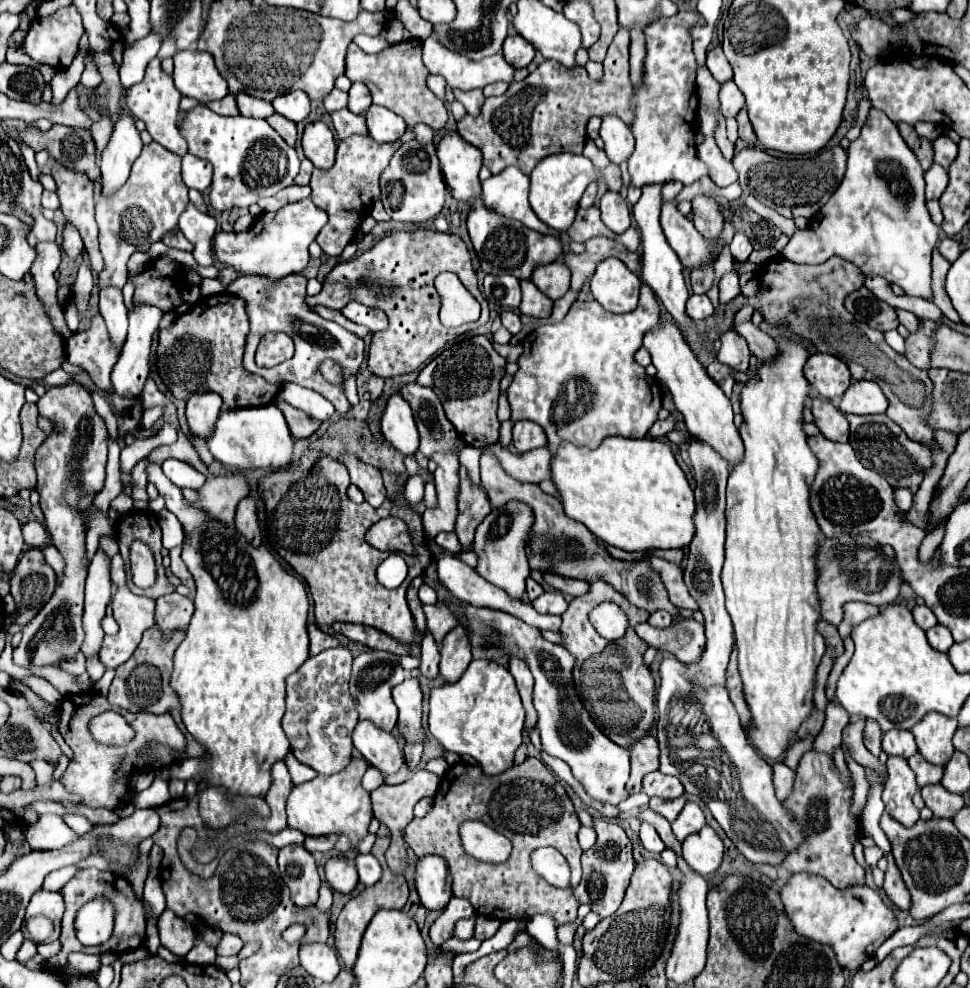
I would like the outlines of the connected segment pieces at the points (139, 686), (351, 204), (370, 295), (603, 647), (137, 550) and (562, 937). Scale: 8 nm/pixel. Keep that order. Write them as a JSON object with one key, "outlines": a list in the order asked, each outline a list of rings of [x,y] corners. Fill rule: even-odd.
{"outlines":[[[[157,625],[147,629],[143,633],[143,641],[139,643],[139,647],[131,655],[131,659],[117,667],[117,675],[115,675],[115,679],[109,687],[109,695],[107,695],[109,703],[123,707],[127,711],[141,709],[141,711],[149,711],[155,715],[169,713],[169,715],[173,715],[175,721],[179,721],[179,729],[185,733],[185,727],[181,721],[181,703],[169,685],[171,671],[173,671],[173,653],[183,637],[185,637],[185,629],[175,629],[173,633],[169,633],[169,637],[165,637]]],[[[351,135],[351,137],[347,137],[347,139],[343,139],[339,143],[337,161],[335,161],[335,165],[331,169],[327,169],[327,171],[315,169],[313,171],[313,177],[311,177],[311,183],[309,183],[311,189],[313,189],[311,201],[315,201],[329,215],[329,223],[317,235],[317,243],[323,249],[323,253],[327,253],[331,257],[339,257],[341,251],[355,239],[355,235],[357,235],[357,221],[365,219],[369,215],[373,203],[379,201],[379,175],[389,165],[389,159],[399,149],[399,145],[401,145],[399,141],[395,141],[395,143],[377,143],[369,135]]],[[[417,229],[411,233],[393,233],[389,237],[379,239],[369,251],[363,255],[339,263],[325,279],[323,289],[315,297],[305,297],[309,307],[323,305],[329,309],[341,309],[351,299],[383,309],[389,317],[389,327],[377,335],[373,335],[371,349],[369,349],[369,371],[379,377],[395,377],[405,375],[419,369],[433,353],[441,351],[447,341],[455,339],[457,335],[477,329],[489,321],[489,307],[483,299],[477,277],[471,265],[471,255],[467,245],[449,233]],[[441,271],[453,271],[461,279],[461,283],[469,289],[469,293],[479,299],[481,303],[481,317],[477,323],[459,327],[459,329],[445,329],[439,321],[439,295],[433,287],[435,277]]],[[[601,579],[593,581],[589,585],[587,595],[579,595],[569,603],[569,609],[561,615],[563,625],[561,633],[567,637],[565,649],[575,655],[575,687],[583,699],[583,705],[591,713],[597,727],[617,745],[629,747],[637,739],[645,737],[647,731],[653,727],[653,703],[655,703],[655,681],[643,663],[643,651],[647,649],[647,643],[637,637],[633,631],[635,623],[643,623],[649,619],[649,611],[643,611],[627,601],[627,597],[619,595],[609,583],[603,583]],[[603,601],[614,602],[625,611],[629,619],[629,627],[625,637],[617,641],[603,639],[591,625],[589,613]]],[[[131,543],[131,579],[137,587],[151,587],[157,581],[157,569],[155,569],[155,557],[151,547],[147,543]]],[[[577,918],[575,923],[559,927],[559,931],[557,931],[557,937],[559,937],[559,941],[561,941],[563,945],[571,945],[571,943],[573,943],[573,933],[575,933],[575,927],[581,925],[582,922],[583,919]]]]}

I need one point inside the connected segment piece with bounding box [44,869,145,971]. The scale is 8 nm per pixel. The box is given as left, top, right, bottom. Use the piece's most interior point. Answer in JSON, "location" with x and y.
{"location":[88,883]}

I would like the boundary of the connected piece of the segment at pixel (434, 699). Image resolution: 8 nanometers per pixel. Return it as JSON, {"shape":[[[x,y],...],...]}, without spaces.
{"shape":[[[473,661],[455,683],[431,689],[429,731],[445,751],[473,757],[485,775],[499,775],[511,767],[515,751],[521,747],[525,709],[509,669],[495,661]]]}

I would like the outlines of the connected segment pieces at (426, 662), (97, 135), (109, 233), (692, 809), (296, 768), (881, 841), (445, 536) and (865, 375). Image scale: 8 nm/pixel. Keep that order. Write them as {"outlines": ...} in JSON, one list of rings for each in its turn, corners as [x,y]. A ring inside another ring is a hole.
{"outlines":[[[[425,631],[421,641],[421,673],[427,679],[435,679],[439,673],[439,645],[435,643],[431,631]]],[[[103,113],[101,121],[93,123],[93,127],[91,127],[91,135],[93,135],[95,147],[97,147],[97,157],[103,153],[103,147],[107,147],[109,139],[111,139],[111,131],[113,131],[113,121],[107,113]]],[[[155,141],[145,145],[133,163],[127,183],[111,199],[101,197],[97,201],[99,245],[105,259],[105,267],[99,273],[99,287],[123,287],[123,265],[127,259],[135,251],[147,251],[151,243],[163,237],[163,233],[177,227],[177,219],[187,201],[187,185],[181,179],[181,157],[171,155],[171,151],[159,147]]],[[[687,801],[683,811],[679,813],[679,817],[673,821],[673,833],[679,841],[683,841],[687,835],[697,833],[703,825],[705,825],[705,815],[703,815],[701,807],[693,801]]],[[[287,753],[283,761],[285,761],[285,765],[287,765],[287,769],[289,769],[289,775],[291,775],[291,779],[293,779],[295,785],[305,783],[305,781],[311,781],[313,777],[317,777],[317,771],[315,771],[315,769],[305,767],[305,765],[299,763],[299,761],[295,759],[295,755],[291,755],[291,753]]],[[[869,783],[869,785],[871,785],[871,789],[869,789],[869,795],[867,795],[867,805],[865,805],[863,815],[861,815],[861,827],[873,837],[877,847],[881,847],[883,853],[887,855],[891,851],[891,845],[889,845],[889,839],[885,837],[881,825],[879,825],[881,815],[885,811],[885,805],[881,801],[883,787],[879,783]]],[[[439,533],[439,535],[435,537],[435,543],[437,543],[439,547],[451,551],[451,553],[461,553],[461,549],[463,549],[455,533]]],[[[777,257],[767,263],[765,271],[759,273],[759,283],[761,287],[753,297],[739,295],[729,303],[725,313],[727,323],[733,321],[733,315],[745,303],[761,307],[763,319],[771,325],[787,323],[795,335],[809,339],[817,347],[817,351],[843,359],[851,369],[853,379],[875,381],[889,401],[887,415],[907,433],[907,437],[931,449],[939,449],[939,443],[933,437],[933,427],[927,425],[933,407],[933,383],[929,381],[927,373],[913,367],[903,355],[895,353],[885,343],[881,331],[855,321],[853,315],[845,309],[845,297],[863,285],[863,273],[853,263],[847,263],[839,257],[831,257],[821,265],[799,265]],[[839,321],[843,321],[845,325]]]]}

